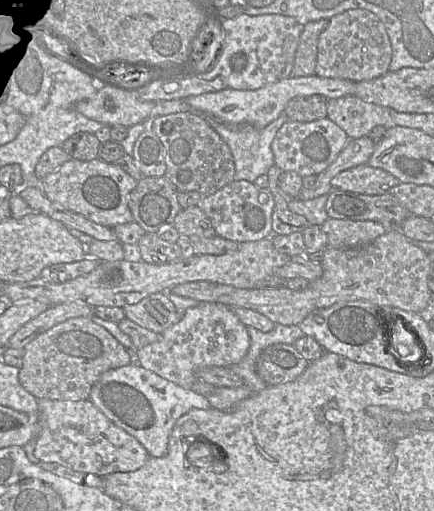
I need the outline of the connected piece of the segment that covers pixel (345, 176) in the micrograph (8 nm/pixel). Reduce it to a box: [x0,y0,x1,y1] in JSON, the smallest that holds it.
[331,164,401,195]

